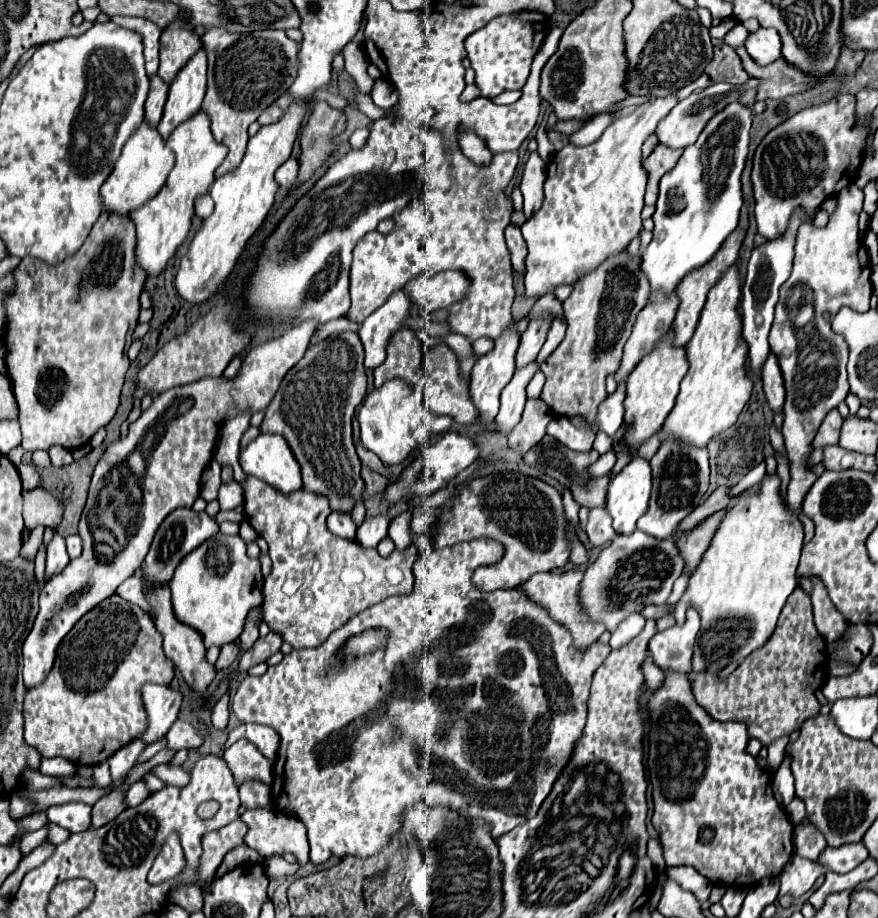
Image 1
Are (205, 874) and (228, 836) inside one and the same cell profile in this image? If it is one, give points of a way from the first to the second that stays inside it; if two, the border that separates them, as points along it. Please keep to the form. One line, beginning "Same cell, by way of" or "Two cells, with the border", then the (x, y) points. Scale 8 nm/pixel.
Same cell, by way of (216, 855)

